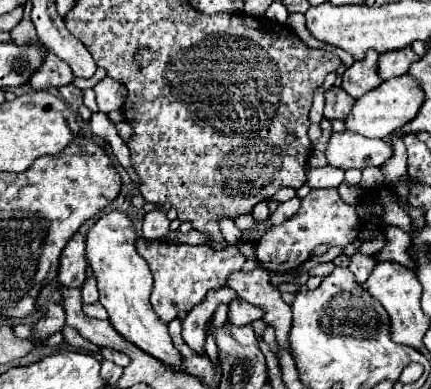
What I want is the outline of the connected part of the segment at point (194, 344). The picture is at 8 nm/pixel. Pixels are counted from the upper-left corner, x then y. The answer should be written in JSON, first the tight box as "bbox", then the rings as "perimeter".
{"bbox":[183,288,237,352],"perimeter":[[[219,288],[219,292],[207,292],[207,300],[203,300],[203,304],[197,304],[187,314],[187,318],[183,320],[183,340],[195,352],[205,350],[205,328],[217,306],[229,304],[233,298],[237,298],[237,294],[231,288]]]}

